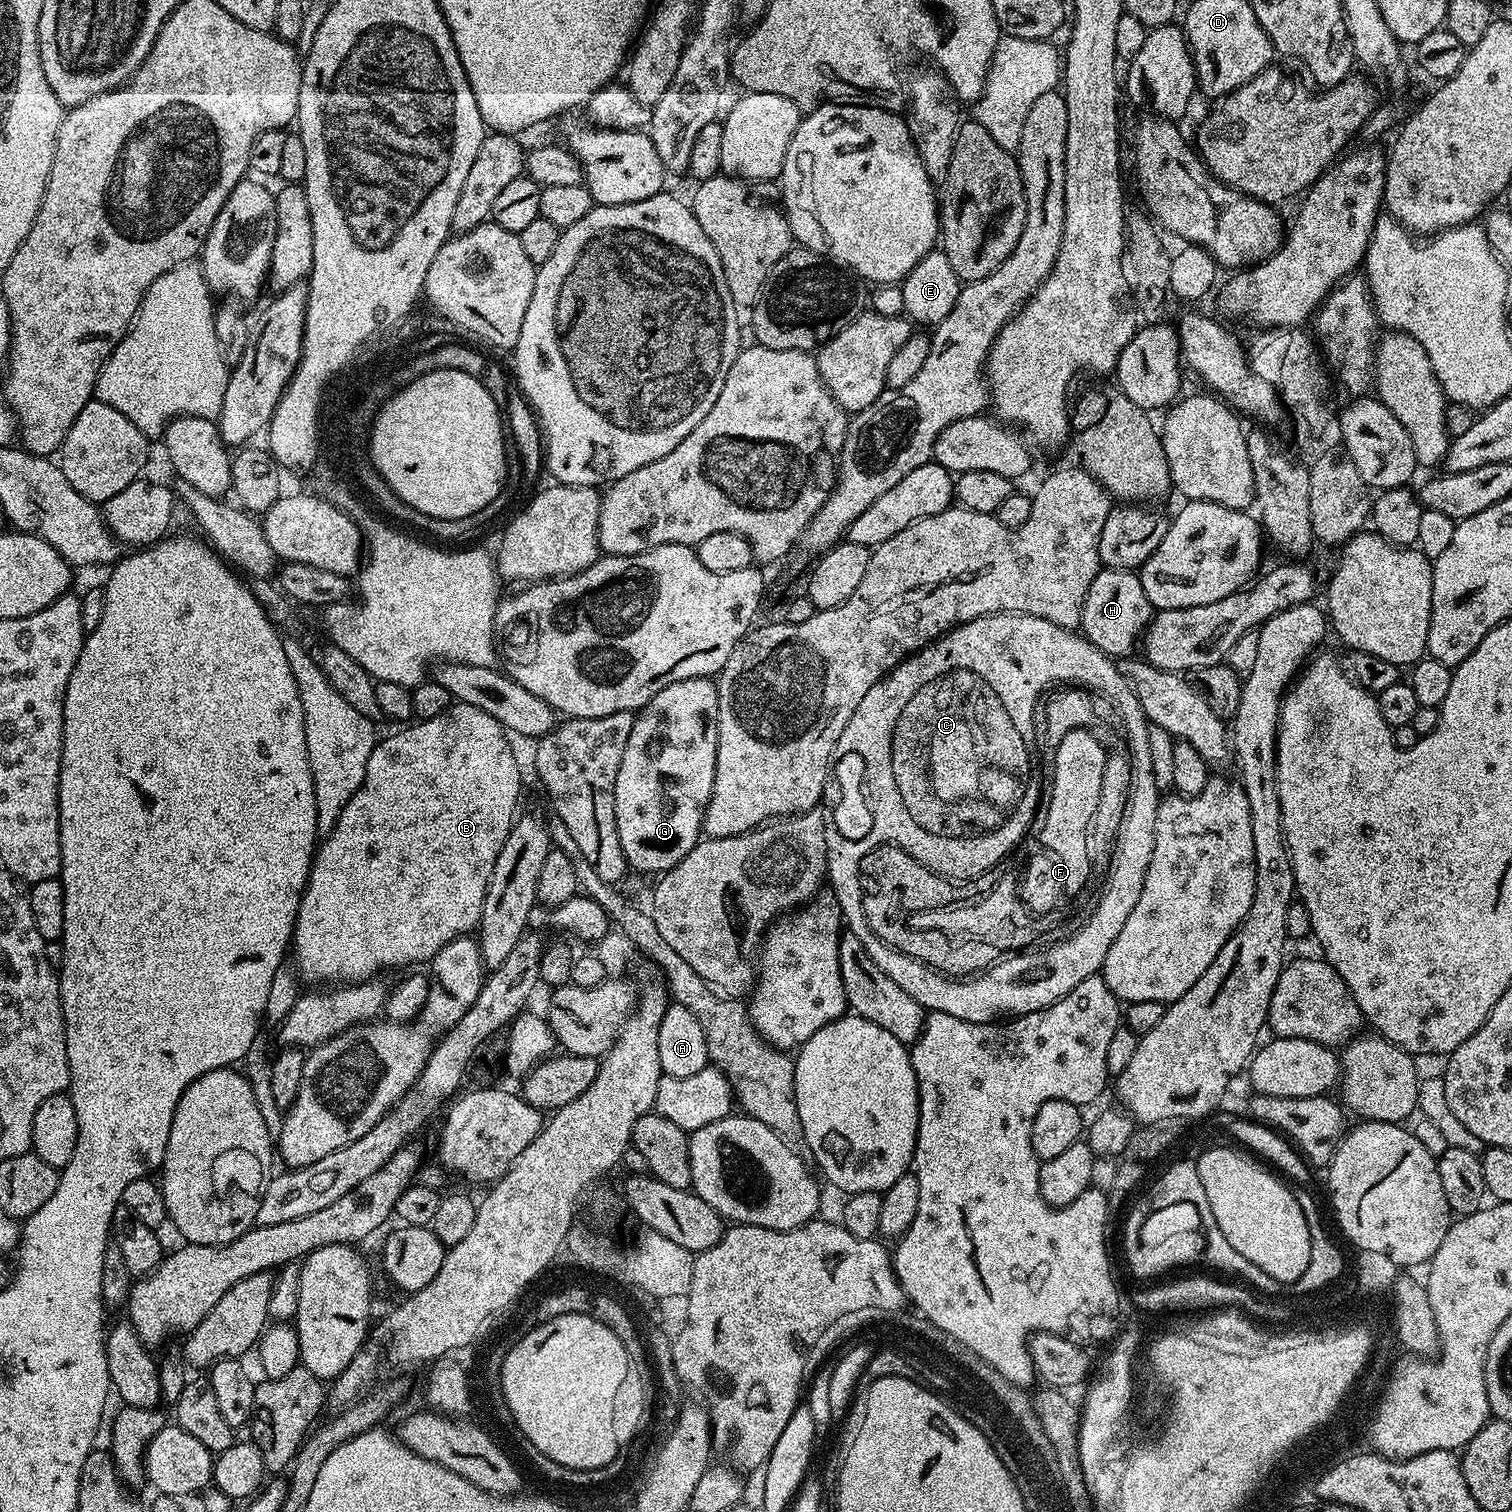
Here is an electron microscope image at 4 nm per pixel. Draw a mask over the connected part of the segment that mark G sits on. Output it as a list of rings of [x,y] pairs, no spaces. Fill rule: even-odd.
[[[703,676],[702,678],[686,678],[682,682],[674,682],[662,690],[658,690],[658,694],[654,694],[654,698],[650,698],[650,702],[635,713],[636,721],[630,730],[630,738],[626,742],[626,750],[622,754],[622,766],[618,766],[618,778],[614,786],[614,810],[618,822],[618,842],[622,842],[622,852],[626,854],[629,869],[633,873],[635,871],[656,872],[655,874],[668,872],[674,866],[678,866],[678,862],[682,862],[682,858],[686,858],[686,854],[690,854],[690,850],[694,850],[694,846],[700,843],[704,826],[704,812],[708,808],[710,794],[714,786],[716,727],[718,726],[717,706],[716,684],[709,677]]]

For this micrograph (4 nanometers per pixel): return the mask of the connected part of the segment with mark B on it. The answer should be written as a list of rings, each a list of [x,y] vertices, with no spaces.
[[[459,702],[449,704],[445,712],[438,713],[429,720],[409,723],[401,732],[381,739],[366,762],[366,778],[360,789],[346,802],[346,810],[336,820],[332,831],[319,841],[312,858],[312,869],[304,896],[300,899],[300,909],[296,915],[296,928],[292,932],[291,955],[296,955],[298,975],[301,981],[312,986],[324,986],[331,982],[336,986],[358,984],[379,977],[383,968],[404,968],[407,964],[420,964],[431,961],[452,940],[467,936],[479,925],[482,918],[482,902],[498,858],[502,842],[510,834],[518,815],[516,803],[520,800],[520,764],[508,745],[509,733],[490,714],[478,710],[478,706],[466,706]]]

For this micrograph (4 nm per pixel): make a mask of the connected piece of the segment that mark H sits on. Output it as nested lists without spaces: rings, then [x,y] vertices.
[[[1101,567],[1094,582],[1090,582],[1090,590],[1086,590],[1080,628],[1084,639],[1107,656],[1128,658],[1133,655],[1132,647],[1135,644],[1137,647],[1153,615],[1153,606],[1146,598],[1146,590],[1142,590],[1142,582],[1136,572]]]

